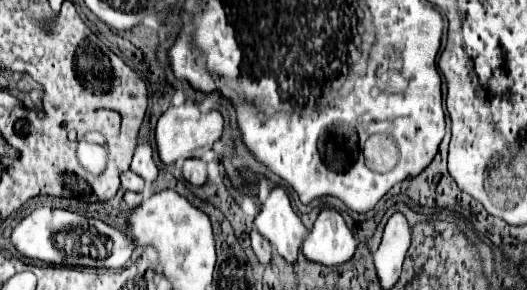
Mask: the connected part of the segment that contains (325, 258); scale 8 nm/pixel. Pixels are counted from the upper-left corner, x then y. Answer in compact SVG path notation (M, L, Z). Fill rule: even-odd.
M324 208L304 238L302 252L312 262L324 266L340 266L354 256L356 246L358 242L344 216L334 208Z

